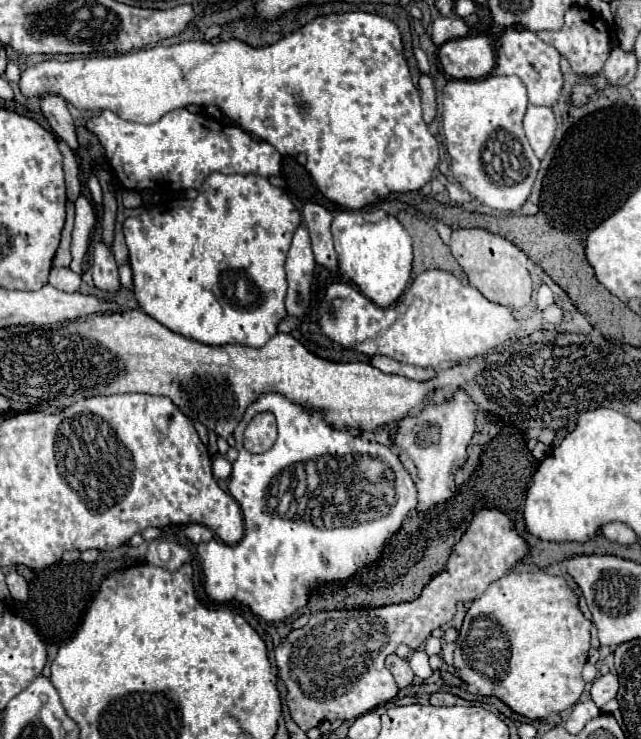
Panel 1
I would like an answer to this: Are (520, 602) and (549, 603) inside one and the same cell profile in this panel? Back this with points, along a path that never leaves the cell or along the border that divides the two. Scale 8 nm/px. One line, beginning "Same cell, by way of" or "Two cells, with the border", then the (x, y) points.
Same cell, by way of (534, 605)

